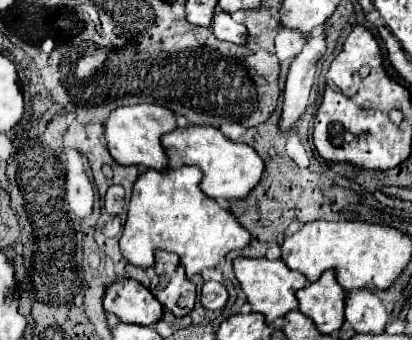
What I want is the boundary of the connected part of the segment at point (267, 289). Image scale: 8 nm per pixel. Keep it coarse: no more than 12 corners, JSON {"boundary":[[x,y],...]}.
{"boundary":[[236,257],[252,311],[276,323],[298,309],[302,273],[280,259]]}

